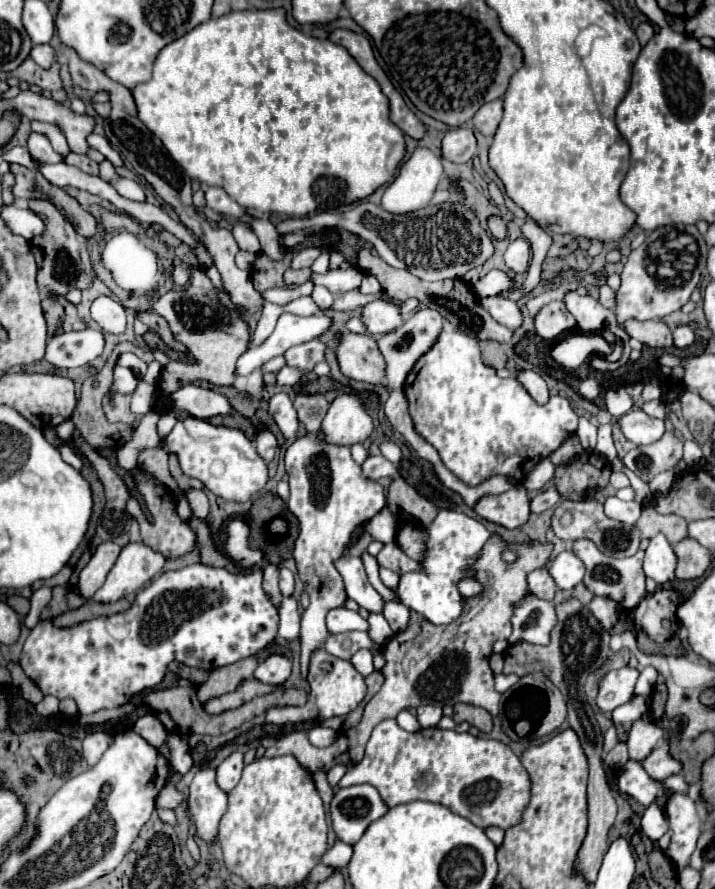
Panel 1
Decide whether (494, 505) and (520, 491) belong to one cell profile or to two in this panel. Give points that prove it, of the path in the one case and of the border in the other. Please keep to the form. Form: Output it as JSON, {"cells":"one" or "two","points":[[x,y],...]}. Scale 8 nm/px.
{"cells":"one","points":[[492,504],[488,510],[504,511]]}

